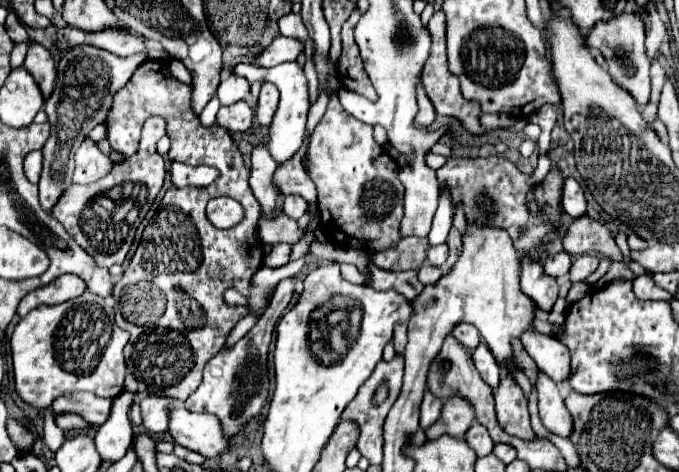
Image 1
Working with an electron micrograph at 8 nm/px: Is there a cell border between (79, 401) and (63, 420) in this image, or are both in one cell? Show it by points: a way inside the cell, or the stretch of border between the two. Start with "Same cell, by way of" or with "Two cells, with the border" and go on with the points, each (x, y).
Two cells, with the border (51, 410), (54, 410), (54, 412), (57, 413), (74, 413), (77, 414), (79, 417), (82, 417), (85, 421), (88, 421), (89, 423), (99, 425)

